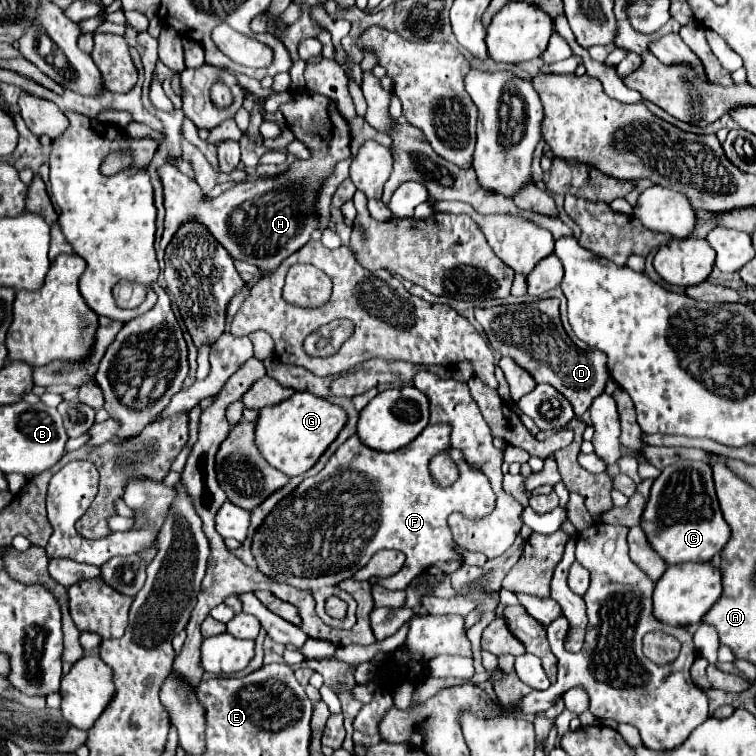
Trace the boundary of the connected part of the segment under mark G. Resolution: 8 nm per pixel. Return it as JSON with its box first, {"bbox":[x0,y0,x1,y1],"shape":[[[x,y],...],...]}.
{"bbox":[255,393,345,477],"shape":[[[293,393],[287,401],[281,401],[275,407],[271,405],[259,409],[259,417],[255,421],[255,445],[263,459],[275,469],[289,477],[303,475],[317,463],[321,453],[337,437],[345,425],[345,419],[345,411],[337,405],[331,405],[327,399],[311,393]]]}

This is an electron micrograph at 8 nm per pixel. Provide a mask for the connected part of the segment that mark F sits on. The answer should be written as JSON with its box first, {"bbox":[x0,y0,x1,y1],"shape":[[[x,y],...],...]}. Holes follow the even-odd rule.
{"bbox":[251,424,496,629],"shape":[[[445,424],[427,425],[423,433],[411,445],[405,445],[403,449],[383,453],[383,451],[373,451],[365,447],[357,435],[351,435],[327,461],[323,471],[319,471],[315,477],[303,479],[291,495],[281,499],[273,511],[267,515],[263,525],[255,531],[251,539],[251,553],[257,561],[259,571],[263,571],[267,577],[273,581],[283,581],[285,585],[293,585],[297,589],[307,589],[317,601],[317,615],[327,623],[329,627],[335,629],[351,629],[356,623],[357,602],[343,589],[337,587],[337,583],[353,577],[357,569],[361,569],[375,551],[379,549],[397,549],[405,553],[405,565],[401,571],[393,577],[379,579],[387,589],[405,589],[415,577],[419,577],[425,569],[429,569],[435,563],[451,563],[457,561],[463,565],[463,557],[455,551],[457,543],[453,541],[447,519],[453,512],[463,513],[465,517],[479,519],[487,517],[495,509],[496,496],[491,488],[486,475],[480,469],[471,467],[463,457],[459,449],[451,449],[449,435],[451,427]],[[447,450],[451,458],[455,460],[459,478],[447,489],[433,485],[427,463],[429,459],[441,451]],[[329,595],[341,597],[348,605],[347,617],[343,621],[331,619],[325,613],[325,599]]]}

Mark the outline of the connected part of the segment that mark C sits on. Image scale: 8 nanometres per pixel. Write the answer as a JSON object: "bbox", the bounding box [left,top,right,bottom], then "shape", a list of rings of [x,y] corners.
{"bbox":[641,461,731,565],"shape":[[[677,461],[653,481],[649,501],[641,515],[641,529],[649,545],[667,565],[705,563],[729,541],[731,529],[725,523],[713,485],[711,465],[705,461]]]}

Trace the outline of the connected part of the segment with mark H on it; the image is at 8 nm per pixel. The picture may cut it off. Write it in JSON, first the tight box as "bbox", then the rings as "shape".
{"bbox":[159,89,349,273],"shape":[[[303,89],[295,93],[291,103],[279,107],[285,115],[287,127],[303,141],[309,151],[309,161],[295,161],[289,171],[277,179],[257,179],[253,183],[239,183],[219,197],[207,197],[195,179],[179,173],[175,165],[167,163],[159,169],[163,187],[165,187],[165,231],[163,231],[160,248],[165,250],[173,239],[179,225],[187,221],[201,221],[203,227],[229,251],[233,259],[243,259],[257,265],[263,273],[273,273],[283,259],[303,247],[311,233],[317,229],[317,217],[313,211],[313,201],[317,195],[319,181],[331,173],[333,165],[339,159],[349,157],[349,125],[337,113],[331,99]]]}

